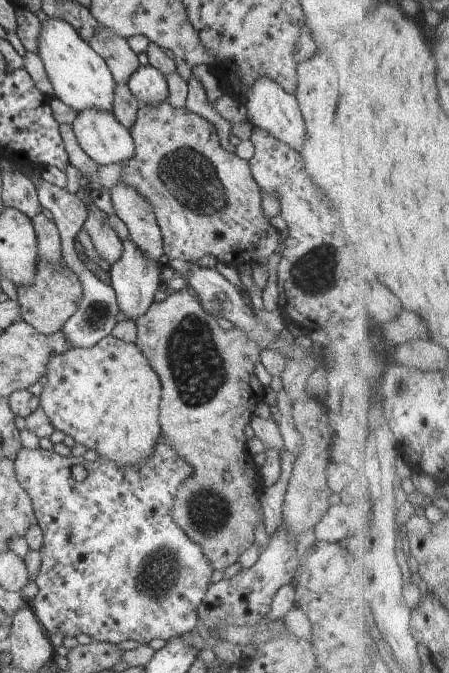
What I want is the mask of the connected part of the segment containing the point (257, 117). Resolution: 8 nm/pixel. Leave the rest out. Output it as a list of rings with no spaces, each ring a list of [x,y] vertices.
[[[262,76],[252,84],[247,96],[244,106],[247,110],[249,122],[254,127],[268,131],[274,138],[284,142],[290,148],[300,151],[307,140],[307,133],[304,118],[302,118],[302,112],[300,112],[295,94],[286,92],[280,84],[276,84],[268,76]]]

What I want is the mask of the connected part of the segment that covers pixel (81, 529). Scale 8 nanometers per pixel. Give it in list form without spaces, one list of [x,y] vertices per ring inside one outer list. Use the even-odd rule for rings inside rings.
[[[162,436],[158,438],[154,452],[148,460],[138,462],[134,466],[118,466],[112,460],[104,459],[102,457],[96,459],[94,462],[86,460],[83,456],[61,456],[54,450],[47,450],[41,447],[37,449],[28,449],[22,447],[14,460],[15,475],[18,482],[22,484],[22,488],[32,501],[35,517],[40,528],[42,528],[43,546],[39,550],[41,556],[41,564],[38,566],[37,576],[34,580],[38,586],[38,594],[32,598],[32,612],[37,616],[38,622],[48,634],[62,634],[63,636],[77,636],[78,634],[86,634],[92,638],[93,641],[102,641],[112,644],[120,644],[126,640],[136,640],[138,644],[154,640],[154,638],[162,638],[162,640],[170,641],[172,638],[178,638],[186,632],[194,631],[196,622],[198,620],[197,608],[204,600],[206,592],[212,586],[211,577],[214,572],[212,564],[208,562],[208,558],[204,556],[202,548],[192,542],[184,534],[184,530],[174,524],[172,518],[172,508],[174,508],[174,498],[180,485],[190,476],[190,464],[186,464],[186,460],[178,458],[178,452],[172,452],[170,448],[166,448],[166,440],[162,440]],[[72,466],[84,466],[88,476],[83,481],[77,481],[72,476]]]

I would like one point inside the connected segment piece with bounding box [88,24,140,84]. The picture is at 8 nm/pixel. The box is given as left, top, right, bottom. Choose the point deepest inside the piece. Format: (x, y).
(122, 61)

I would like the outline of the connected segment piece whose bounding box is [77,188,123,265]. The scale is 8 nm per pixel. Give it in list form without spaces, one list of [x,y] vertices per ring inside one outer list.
[[[80,188],[77,195],[88,209],[88,217],[83,226],[84,230],[90,235],[98,256],[113,265],[122,256],[123,242],[108,224],[106,213],[92,202],[90,190]]]

